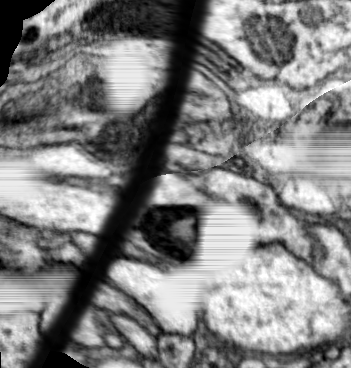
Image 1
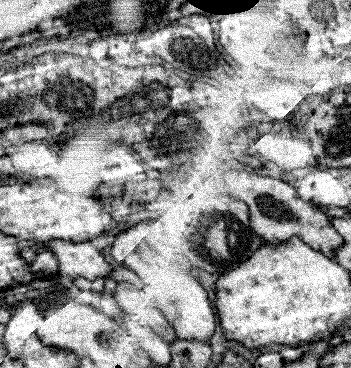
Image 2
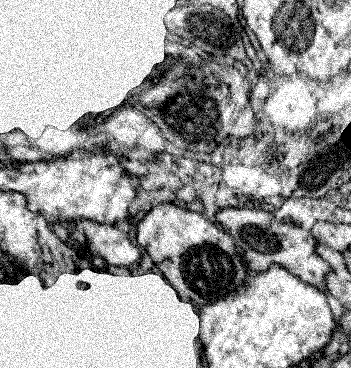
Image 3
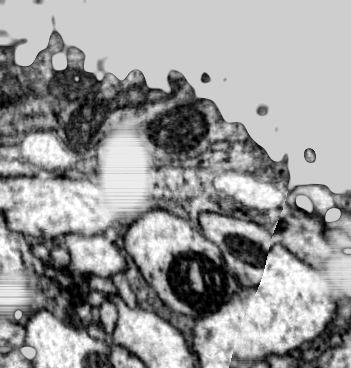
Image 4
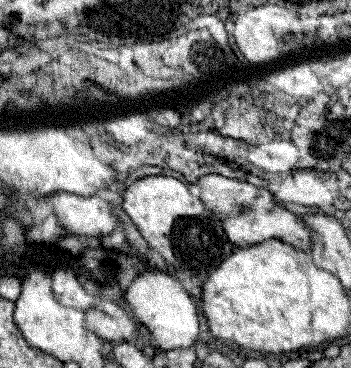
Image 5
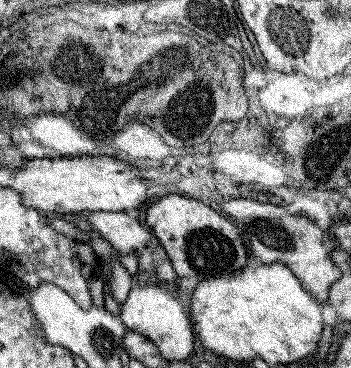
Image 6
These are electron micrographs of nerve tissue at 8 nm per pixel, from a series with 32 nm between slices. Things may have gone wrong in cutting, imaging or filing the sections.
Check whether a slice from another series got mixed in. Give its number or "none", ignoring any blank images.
none

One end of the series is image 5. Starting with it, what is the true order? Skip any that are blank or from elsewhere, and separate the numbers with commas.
5, 1, 2, 4, 3, 6

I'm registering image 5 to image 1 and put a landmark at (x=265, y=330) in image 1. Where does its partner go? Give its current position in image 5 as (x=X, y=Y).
(x=268, y=329)

